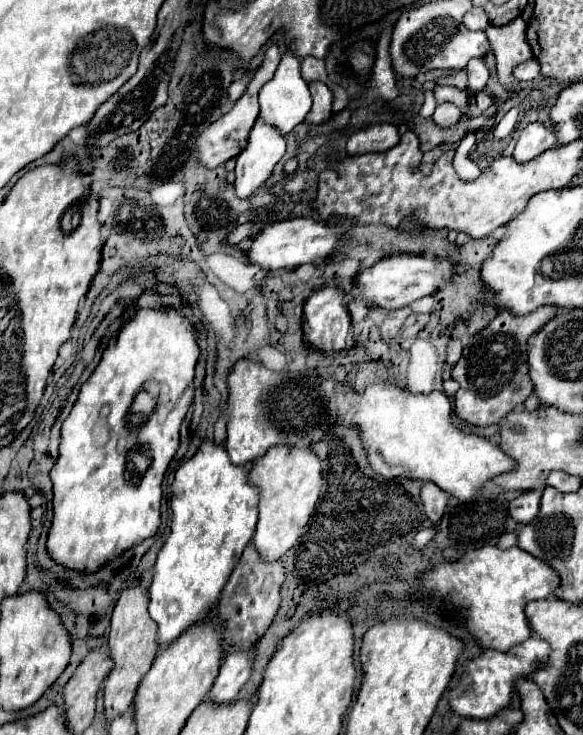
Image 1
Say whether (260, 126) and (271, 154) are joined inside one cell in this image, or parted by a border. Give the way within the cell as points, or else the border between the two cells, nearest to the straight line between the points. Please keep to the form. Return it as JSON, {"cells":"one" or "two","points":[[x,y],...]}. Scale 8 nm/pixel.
{"cells":"one","points":[[263,140]]}

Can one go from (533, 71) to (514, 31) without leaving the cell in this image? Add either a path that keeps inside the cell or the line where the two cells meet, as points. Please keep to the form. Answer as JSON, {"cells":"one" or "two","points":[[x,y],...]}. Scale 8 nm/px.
{"cells":"two","points":[[522,83],[515,78],[513,70],[519,64],[522,64],[523,62],[526,62],[527,60],[533,58]]}

